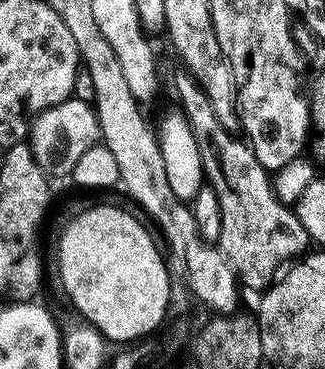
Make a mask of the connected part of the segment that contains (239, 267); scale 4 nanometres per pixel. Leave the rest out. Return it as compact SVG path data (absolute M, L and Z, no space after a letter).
M178 71L173 77L173 89L181 104L178 105L180 112L185 114L191 127L191 135L195 135L195 143L199 143L204 176L219 199L221 253L246 290L260 290L270 284L273 268L280 263L289 245L306 244L305 229L299 223L296 212L277 198L270 174L261 166L259 159L255 159L248 144L240 136L233 137L237 135L219 123L219 115L215 115L211 99L207 99L197 80L190 73Z

